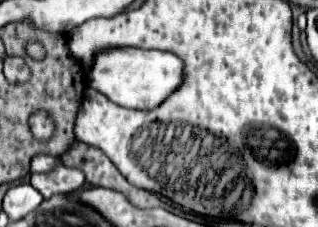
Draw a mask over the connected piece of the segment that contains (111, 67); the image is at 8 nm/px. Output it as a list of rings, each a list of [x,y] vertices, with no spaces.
[[[106,48],[94,54],[90,86],[124,108],[154,110],[182,84],[182,60],[162,50]]]

